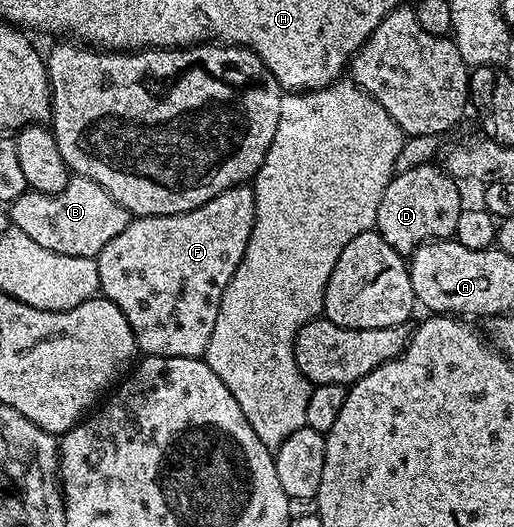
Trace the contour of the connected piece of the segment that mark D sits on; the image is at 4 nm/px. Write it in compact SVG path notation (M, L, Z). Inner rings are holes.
M437 163L411 167L411 171L394 175L387 191L383 191L383 199L379 199L376 232L381 233L383 239L387 239L387 243L391 243L391 247L395 247L395 251L399 251L402 255L413 254L426 241L452 238L455 223L459 223L459 215L463 208L460 188L462 189L462 186Z

